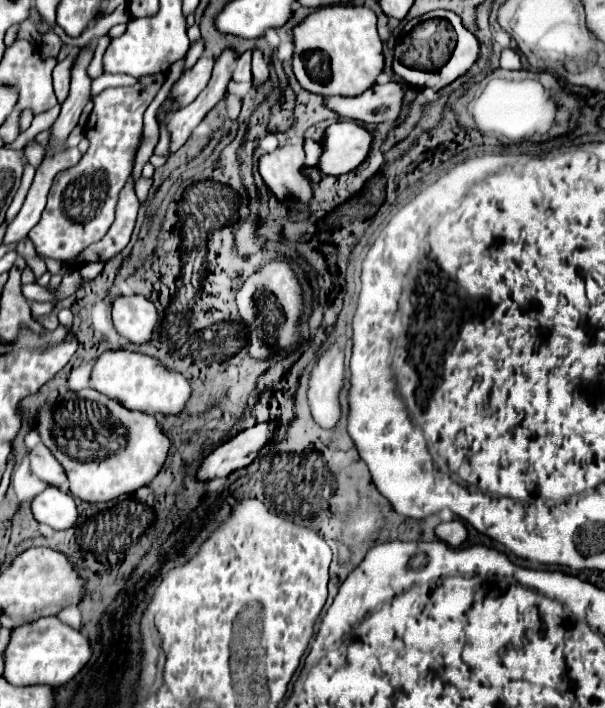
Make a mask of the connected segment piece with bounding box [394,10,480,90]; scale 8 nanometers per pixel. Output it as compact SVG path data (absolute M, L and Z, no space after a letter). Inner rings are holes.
M434 10L430 16L434 18L444 18L448 20L456 34L458 34L458 42L456 48L450 56L450 60L436 72L424 72L424 70L414 70L414 68L406 68L404 64L394 64L394 72L408 84L416 86L416 88L434 88L434 90L442 90L444 86L452 84L456 78L464 76L478 60L480 56L480 42L478 38L464 28L460 16L456 16L454 12L448 10Z

